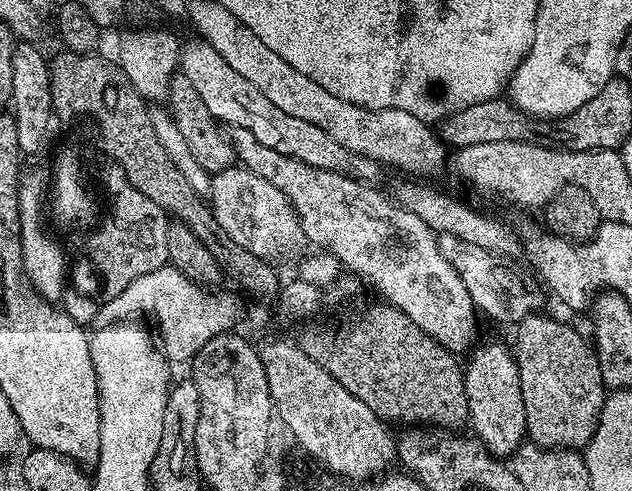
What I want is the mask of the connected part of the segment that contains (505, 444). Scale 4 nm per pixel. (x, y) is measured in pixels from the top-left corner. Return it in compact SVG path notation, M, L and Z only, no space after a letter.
M500 342L479 346L467 355L468 366L466 362L463 367L464 387L468 397L468 422L472 426L471 433L479 438L493 457L508 460L517 448L524 445L528 432L526 404L522 404L522 384L518 376L516 355Z

